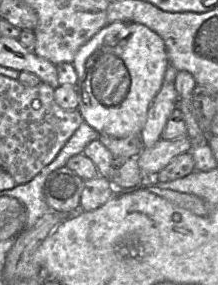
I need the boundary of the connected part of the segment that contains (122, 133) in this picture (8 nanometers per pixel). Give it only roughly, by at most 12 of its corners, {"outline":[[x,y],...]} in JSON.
{"outline":[[113,22],[80,47],[78,111],[140,134],[164,82],[162,38]]}

